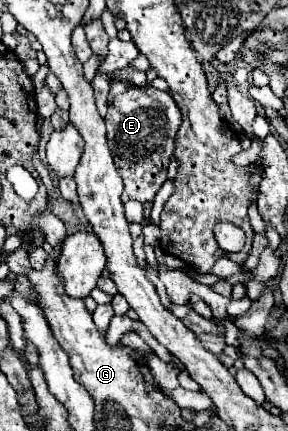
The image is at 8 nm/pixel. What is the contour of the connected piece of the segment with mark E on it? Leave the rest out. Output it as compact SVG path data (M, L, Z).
M111 80L107 106L107 142L125 186L121 200L137 200L141 204L153 202L155 194L167 180L167 166L175 150L177 130L181 126L181 110L169 92L155 90L151 84L139 88L127 80Z

